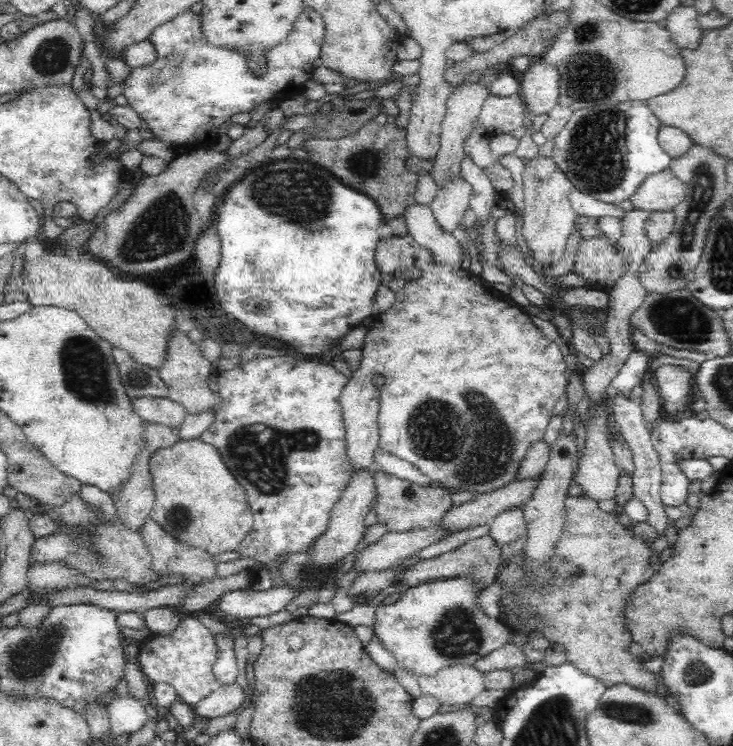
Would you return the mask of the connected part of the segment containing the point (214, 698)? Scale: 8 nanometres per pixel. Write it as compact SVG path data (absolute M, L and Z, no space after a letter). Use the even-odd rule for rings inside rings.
M238 680L221 683L216 690L194 706L196 715L201 718L225 716L238 708L246 700L246 696L246 688Z

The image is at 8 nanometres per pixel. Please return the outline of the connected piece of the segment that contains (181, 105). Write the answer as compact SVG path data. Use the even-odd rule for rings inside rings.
M303 3L283 40L261 50L260 55L266 65L264 72L254 73L249 68L252 54L248 48L240 44L212 43L204 29L203 12L184 9L176 16L156 25L148 33L147 39L154 47L155 59L144 67L131 70L130 77L124 81L123 94L127 98L127 104L148 121L148 128L156 134L158 140L169 142L173 148L189 144L194 149L204 144L205 140L216 138L218 128L224 122L228 122L234 114L250 112L256 104L266 101L278 104L302 93L304 82L308 82L312 77L312 64L321 54L324 36L326 36L324 15L316 7Z

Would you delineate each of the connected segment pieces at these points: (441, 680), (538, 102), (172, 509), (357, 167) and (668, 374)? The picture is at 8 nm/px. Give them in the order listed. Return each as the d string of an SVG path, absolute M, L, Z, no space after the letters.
M454 663L432 674L420 675L419 688L442 698L445 707L461 707L485 690L484 673L475 663Z
M535 59L522 76L519 94L525 111L534 116L546 116L552 108L558 106L559 78L554 68Z
M201 437L180 439L169 448L157 451L149 460L152 472L154 500L149 516L160 523L168 532L174 533L190 545L202 551L218 556L224 552L234 552L238 545L248 536L253 525L253 516L249 509L247 492L230 472L227 464L216 446L204 442Z
M368 122L362 130L352 136L341 140L314 140L307 139L303 142L308 160L312 163L322 164L352 188L371 196L379 204L384 219L396 218L404 215L410 206L417 204L414 197L416 182L400 181L400 160L406 158L405 131L396 125L376 125Z
M663 365L656 373L656 382L664 401L663 411L670 416L682 413L686 408L684 398L690 394L692 374L680 365Z

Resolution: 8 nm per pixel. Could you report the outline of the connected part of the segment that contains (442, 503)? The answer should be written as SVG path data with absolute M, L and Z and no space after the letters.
M380 469L376 472L376 487L378 487L378 494L371 507L376 510L377 520L384 521L390 531L405 531L434 524L442 520L445 512L451 508L451 492L442 486L420 488Z

